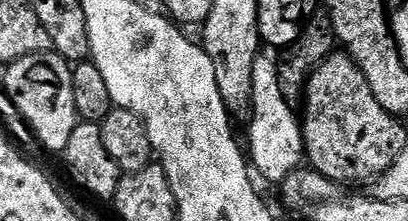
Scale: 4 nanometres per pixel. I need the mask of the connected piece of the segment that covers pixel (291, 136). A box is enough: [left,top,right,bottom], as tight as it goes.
[250,55,304,183]

